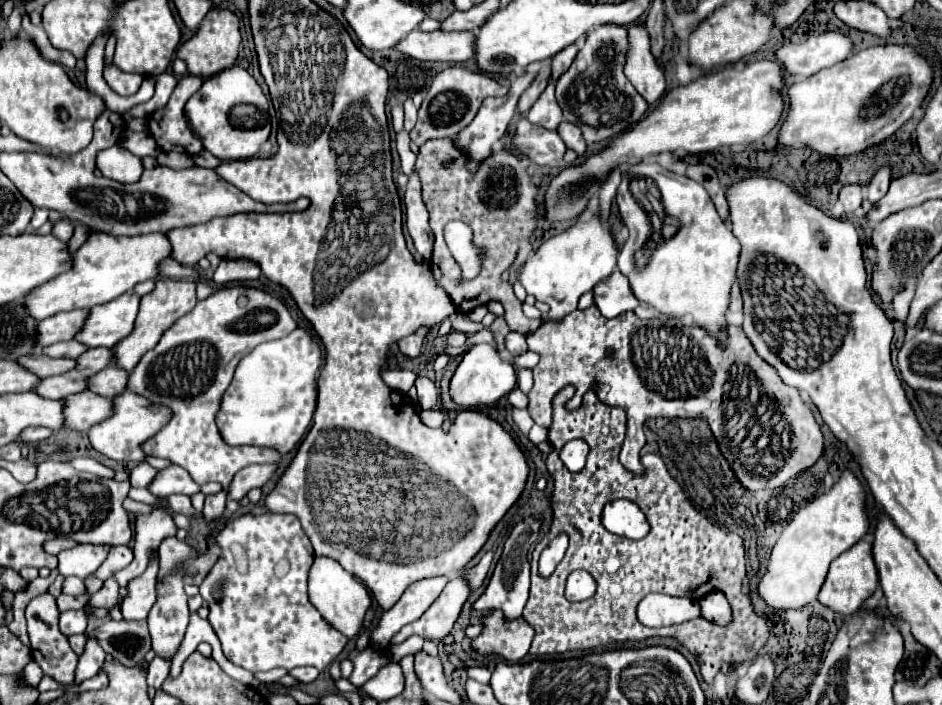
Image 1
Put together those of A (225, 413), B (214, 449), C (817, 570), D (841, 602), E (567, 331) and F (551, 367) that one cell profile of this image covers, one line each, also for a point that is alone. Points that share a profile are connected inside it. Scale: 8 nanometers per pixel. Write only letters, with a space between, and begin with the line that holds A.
A
B
C
D
E F

